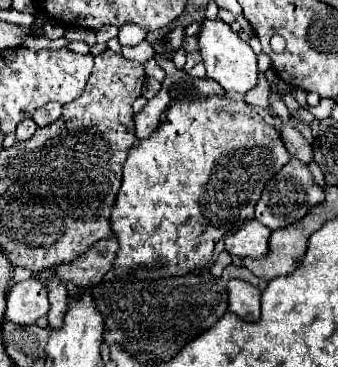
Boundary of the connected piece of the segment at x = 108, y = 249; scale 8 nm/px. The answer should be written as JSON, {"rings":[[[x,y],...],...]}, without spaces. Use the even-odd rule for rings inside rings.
{"rings":[[[103,238],[103,240],[95,242],[85,254],[81,254],[81,258],[75,258],[73,262],[63,264],[63,266],[41,270],[41,274],[37,274],[37,280],[47,284],[51,272],[57,272],[61,282],[69,280],[75,286],[87,288],[89,284],[101,282],[101,278],[113,268],[115,256],[117,256],[117,240]]]}

